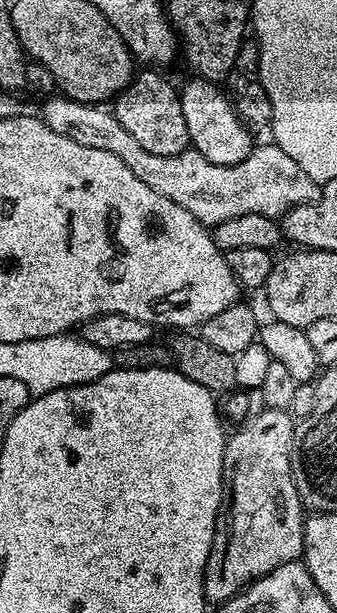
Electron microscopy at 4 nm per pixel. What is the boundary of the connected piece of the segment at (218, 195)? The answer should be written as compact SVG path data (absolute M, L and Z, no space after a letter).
M52 95L45 101L48 102L44 105L42 119L46 127L50 127L50 131L58 131L58 135L66 135L66 139L82 143L82 147L98 147L98 151L110 151L110 155L118 155L118 159L122 159L122 163L126 163L126 167L130 167L130 171L134 171L134 175L138 175L138 179L142 179L146 187L158 191L158 195L166 195L166 199L174 199L178 207L186 207L186 211L190 211L190 215L197 217L206 227L215 227L226 219L234 219L234 215L266 215L280 219L294 207L320 198L318 182L310 179L310 175L306 175L306 171L302 171L302 167L298 167L298 163L294 163L294 159L290 159L290 155L286 155L286 151L279 149L275 143L257 144L252 153L242 159L242 163L233 165L210 163L210 159L206 159L197 149L191 147L178 155L154 155L151 151L145 151L126 132L126 127L118 123L111 108L103 104L87 105L63 95Z

